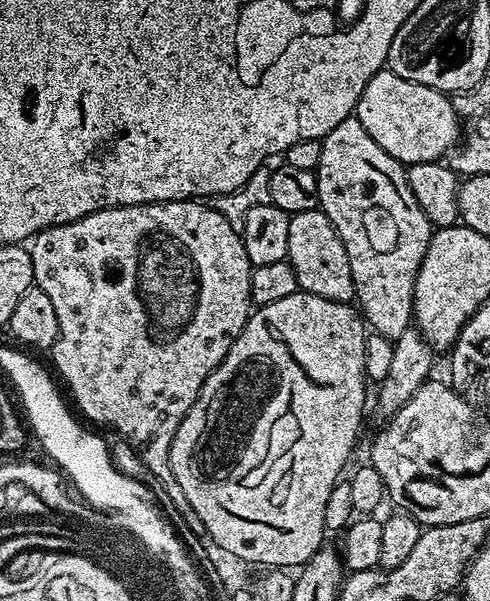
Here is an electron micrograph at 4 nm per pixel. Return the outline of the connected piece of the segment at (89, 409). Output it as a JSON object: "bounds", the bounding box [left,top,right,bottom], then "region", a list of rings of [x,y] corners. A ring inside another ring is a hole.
{"bounds":[30,198,254,537],"region":[[[193,198],[191,200],[171,200],[161,204],[139,204],[138,206],[118,206],[98,210],[94,214],[86,214],[86,218],[78,218],[74,222],[66,222],[42,230],[37,236],[32,237],[30,251],[34,266],[35,287],[40,288],[42,294],[46,294],[46,298],[50,298],[50,303],[54,305],[54,314],[58,318],[58,334],[52,343],[50,355],[52,355],[53,362],[56,363],[57,370],[60,371],[61,378],[68,383],[68,388],[72,391],[77,406],[84,411],[83,419],[85,421],[93,420],[96,424],[109,424],[115,435],[130,442],[130,446],[134,446],[134,450],[142,458],[142,462],[146,462],[146,466],[150,466],[154,478],[158,478],[158,482],[162,482],[166,486],[166,491],[170,493],[174,506],[178,506],[178,514],[182,514],[186,526],[190,526],[190,530],[194,530],[196,536],[207,537],[208,531],[206,526],[202,526],[202,518],[198,518],[198,514],[194,514],[190,502],[186,502],[186,494],[182,494],[182,486],[178,486],[178,482],[174,478],[168,451],[174,442],[174,434],[178,430],[182,418],[186,418],[190,406],[194,406],[206,378],[210,378],[210,374],[220,365],[222,358],[226,358],[230,346],[234,346],[238,334],[242,334],[249,315],[253,311],[254,305],[250,294],[253,267],[246,254],[243,235],[236,232],[234,226],[230,226],[230,222],[226,222],[226,218],[222,218],[222,214],[218,214],[218,210]]]}

